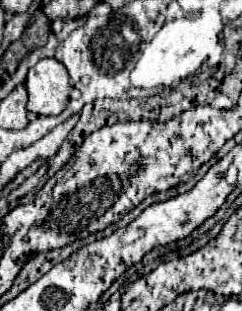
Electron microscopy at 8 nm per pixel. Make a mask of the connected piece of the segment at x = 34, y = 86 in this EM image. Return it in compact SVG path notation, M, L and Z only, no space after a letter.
M42 59L28 71L26 89L28 111L36 115L60 115L68 105L72 85L60 61Z

